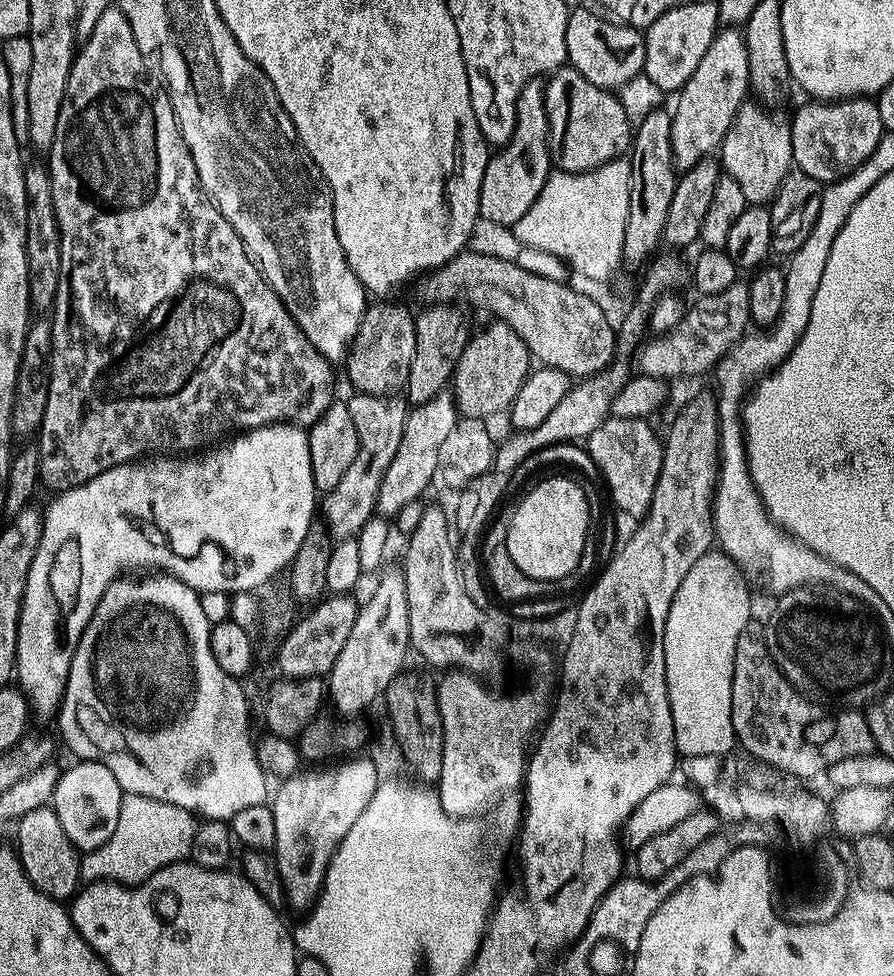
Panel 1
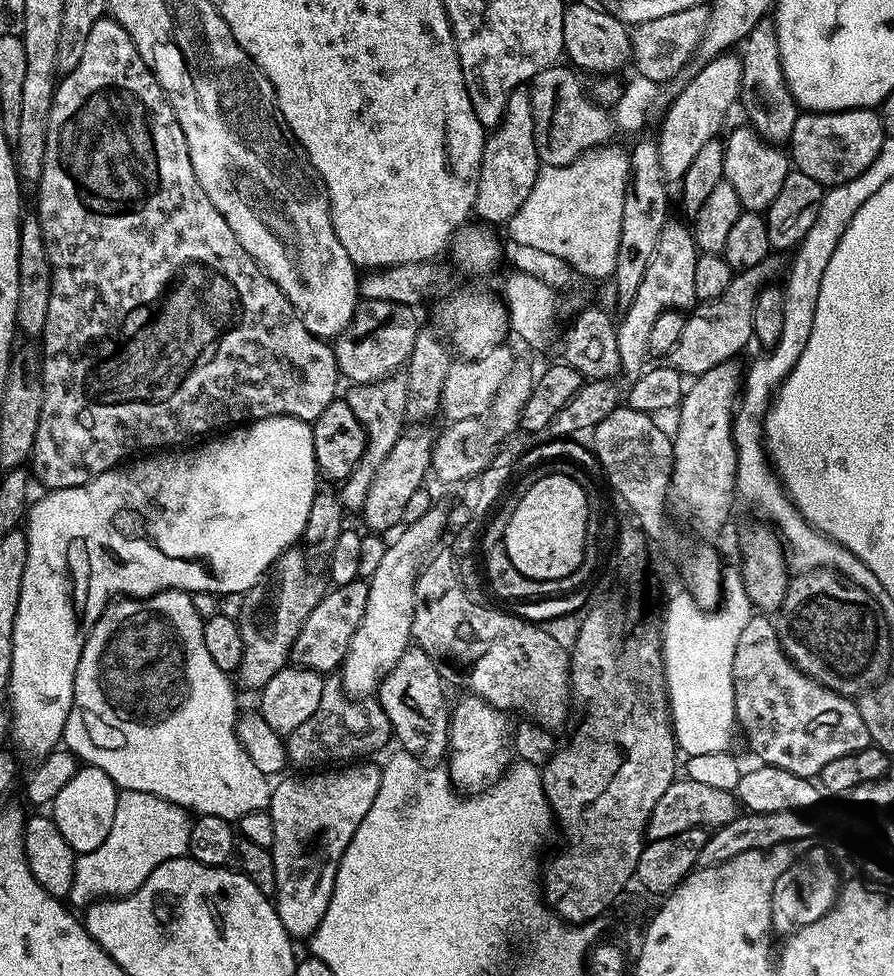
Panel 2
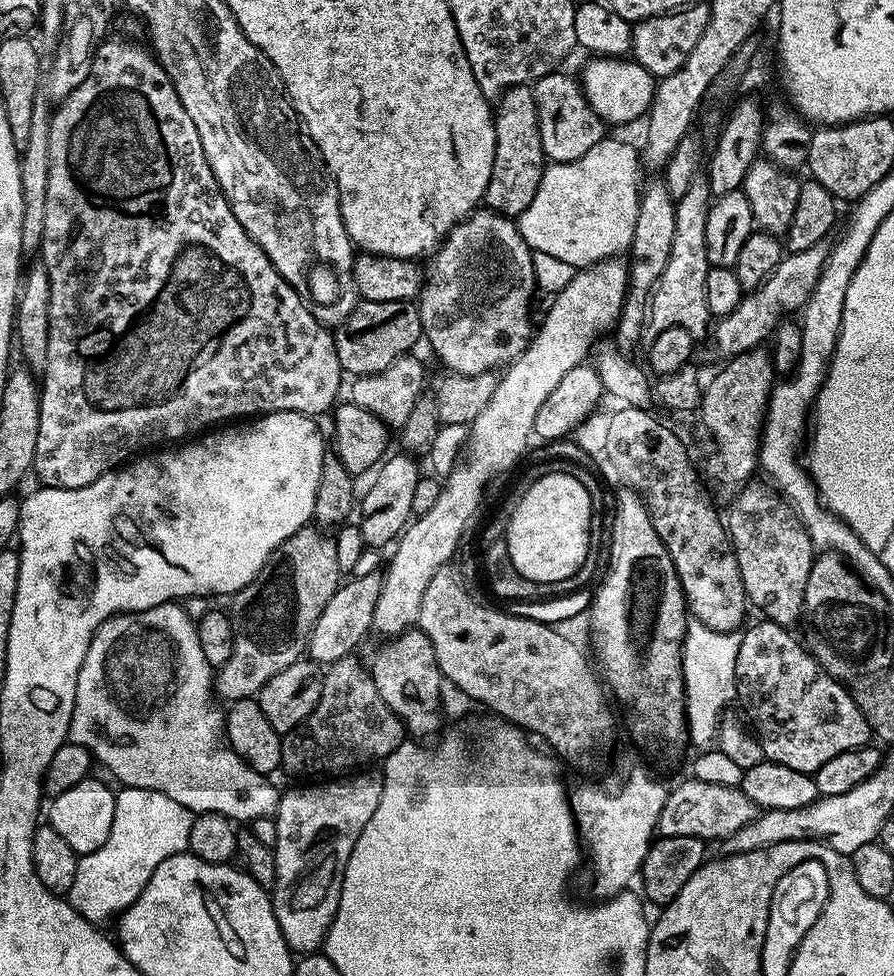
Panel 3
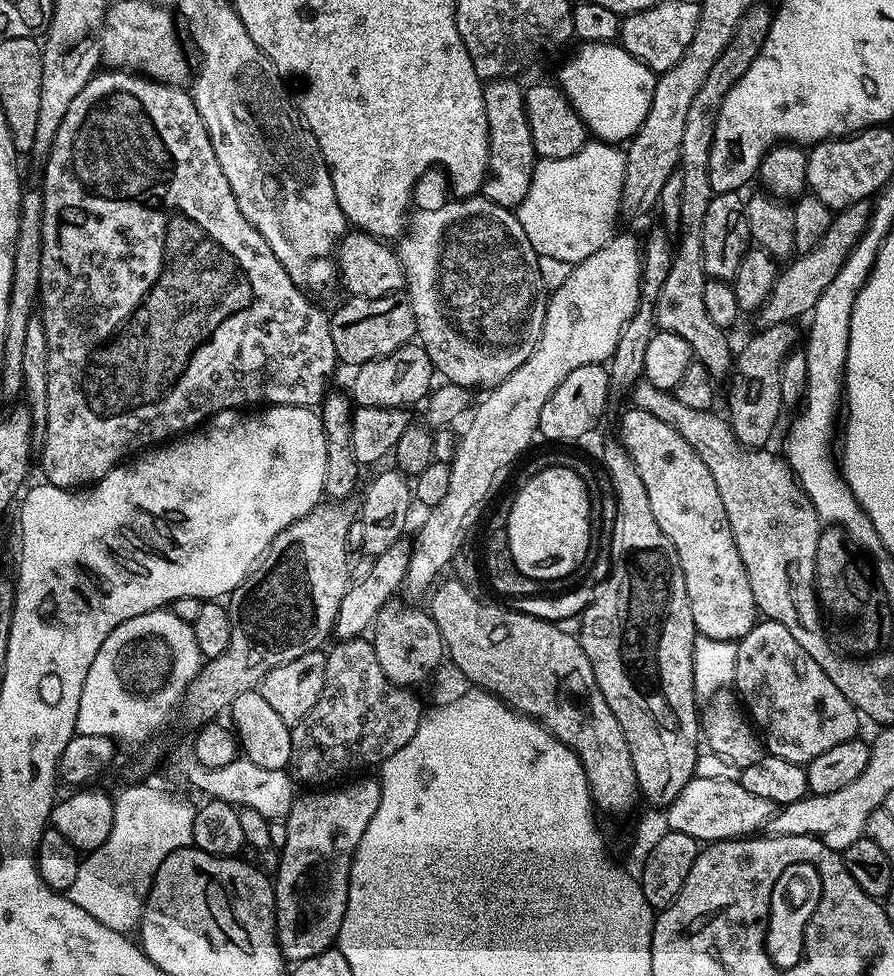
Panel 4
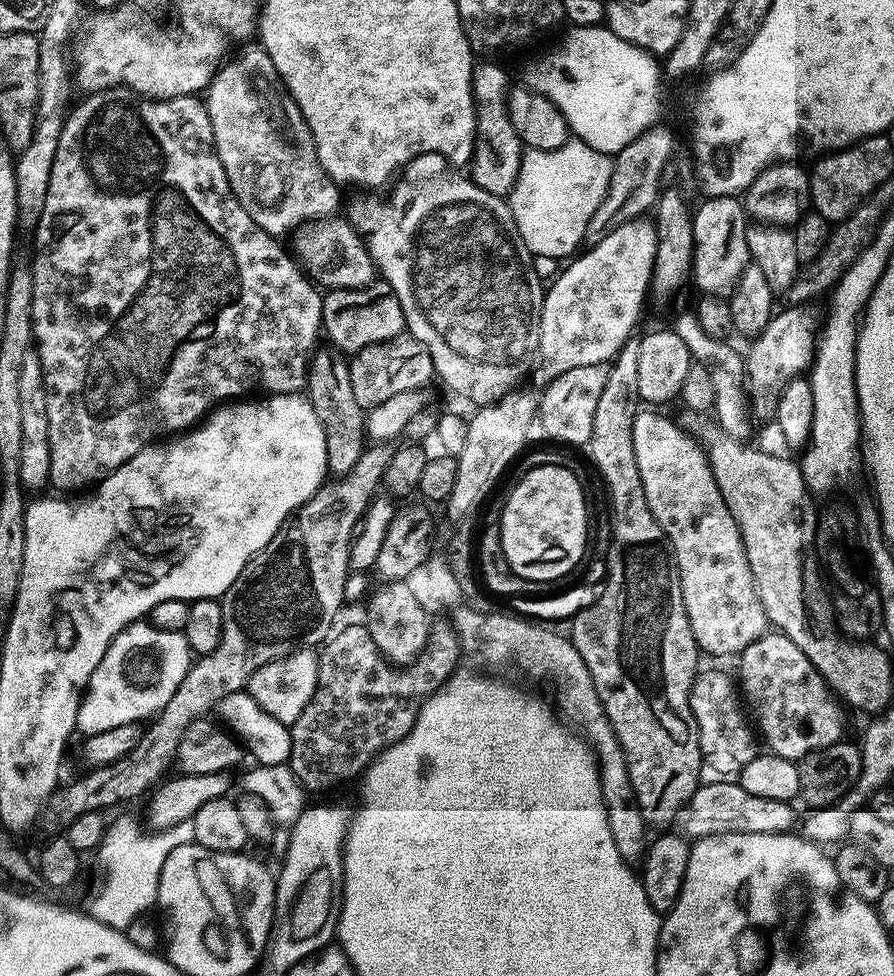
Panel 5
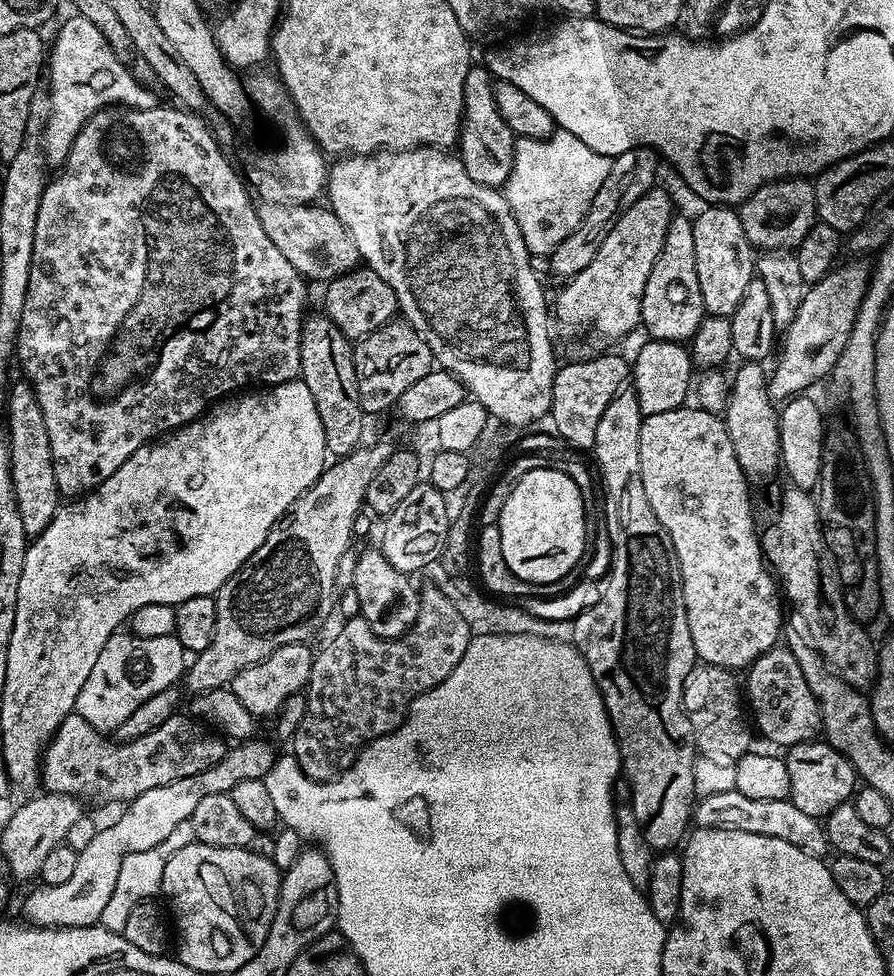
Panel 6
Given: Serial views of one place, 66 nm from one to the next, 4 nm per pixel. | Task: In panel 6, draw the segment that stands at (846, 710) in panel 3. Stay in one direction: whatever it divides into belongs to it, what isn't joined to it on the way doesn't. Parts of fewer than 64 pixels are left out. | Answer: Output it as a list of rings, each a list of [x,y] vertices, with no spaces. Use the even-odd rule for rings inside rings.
[[[787,646],[771,648],[766,654],[759,656],[753,664],[748,665],[746,675],[748,675],[747,703],[752,703],[756,724],[770,743],[781,744],[781,749],[787,750],[796,744],[817,739],[821,735],[819,702],[815,700],[814,694],[807,686],[798,660]]]

